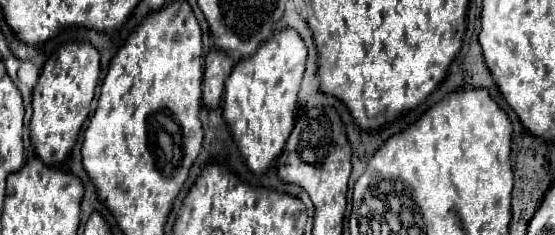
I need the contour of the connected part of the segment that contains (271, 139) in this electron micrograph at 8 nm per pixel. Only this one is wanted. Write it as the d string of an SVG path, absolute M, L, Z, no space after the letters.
M286 27L258 51L232 69L224 91L224 119L234 133L238 149L246 165L254 173L262 173L282 153L282 147L294 127L296 97L306 69L308 51L296 29Z

